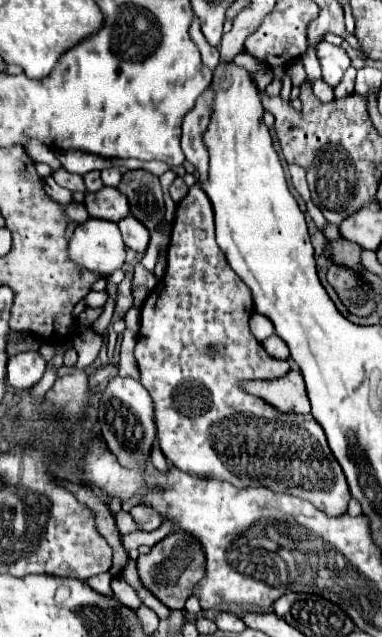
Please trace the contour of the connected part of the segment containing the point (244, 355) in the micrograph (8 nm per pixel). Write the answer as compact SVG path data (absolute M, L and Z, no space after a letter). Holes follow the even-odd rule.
M208 87L198 97L196 107L184 117L182 151L186 159L198 169L200 177L176 207L174 223L170 231L170 243L168 243L166 273L160 279L160 283L148 293L140 309L140 331L138 331L134 355L142 375L140 383L148 389L150 397L154 399L158 443L164 457L180 471L194 473L200 477L224 479L236 487L252 485L252 487L268 487L280 493L290 493L314 503L320 511L324 511L330 517L340 517L346 511L352 495L346 483L346 475L340 463L336 461L336 457L332 455L320 423L316 423L316 419L312 419L310 413L288 415L288 413L280 413L278 409L274 411L272 405L266 405L264 401L252 397L242 387L244 381L252 381L252 379L278 379L290 371L290 365L288 361L270 357L250 333L248 319L254 311L250 289L230 269L224 251L218 247L214 239L214 209L208 195L202 189L202 183L208 181L208 159L210 159L202 135L208 129L214 99L216 93L214 89ZM294 431L304 431L310 437L302 439L300 445L292 445Z

